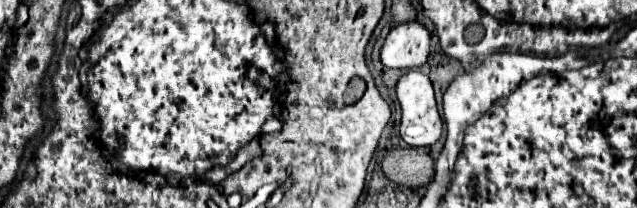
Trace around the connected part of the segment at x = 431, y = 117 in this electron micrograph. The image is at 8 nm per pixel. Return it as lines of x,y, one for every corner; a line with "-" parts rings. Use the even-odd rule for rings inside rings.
410,70
408,74
400,76
400,80
396,82
396,98
402,108
402,122
400,122
402,140
410,146
432,146
440,138
444,124
436,108
436,98
430,78
420,70

